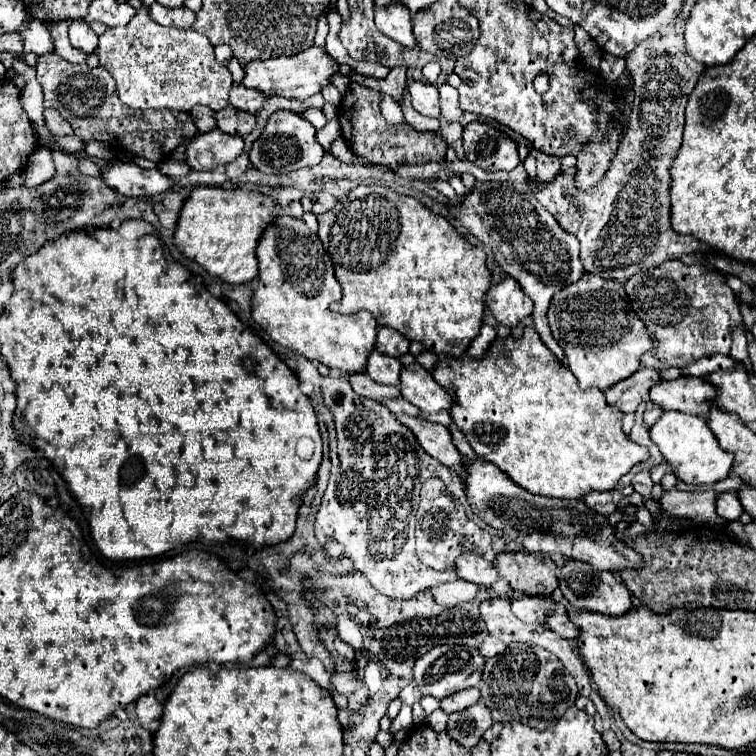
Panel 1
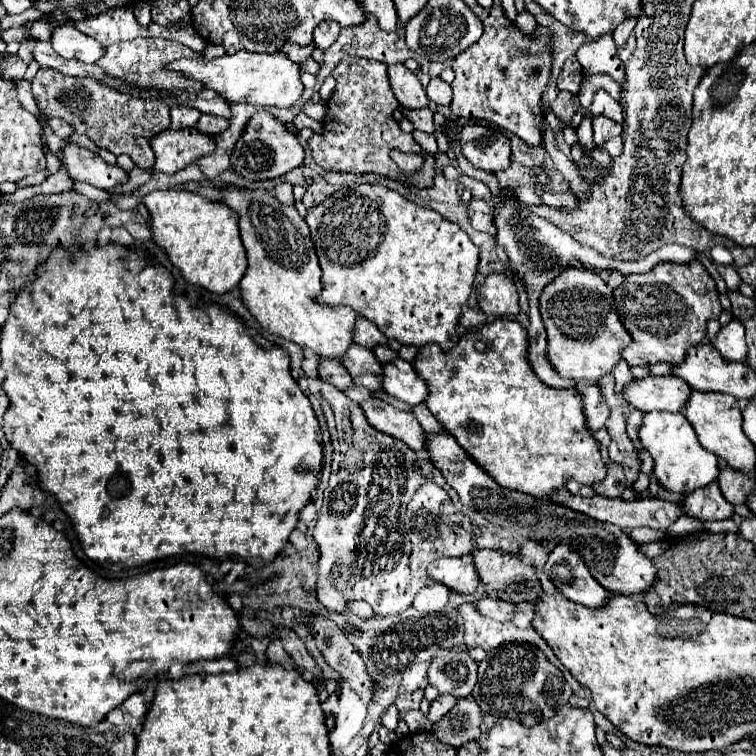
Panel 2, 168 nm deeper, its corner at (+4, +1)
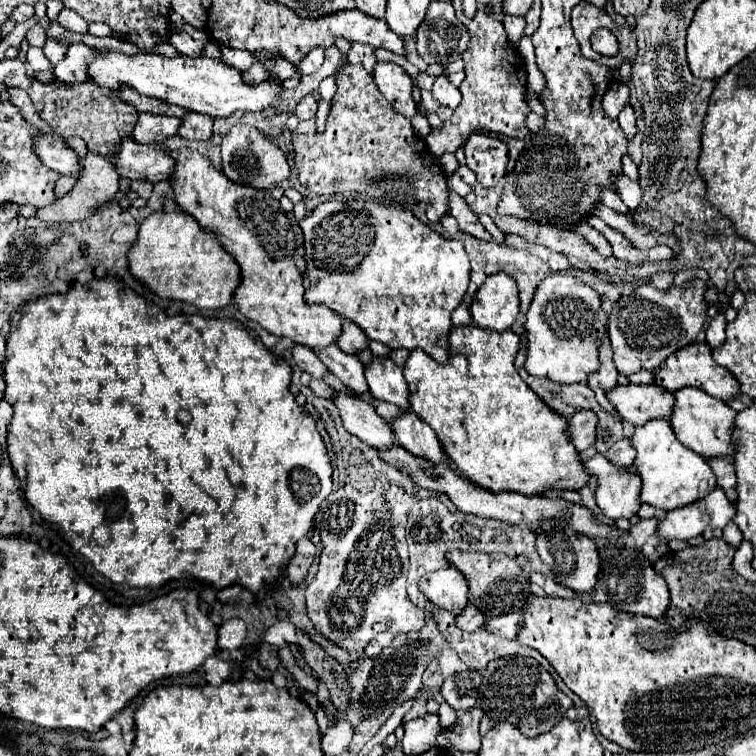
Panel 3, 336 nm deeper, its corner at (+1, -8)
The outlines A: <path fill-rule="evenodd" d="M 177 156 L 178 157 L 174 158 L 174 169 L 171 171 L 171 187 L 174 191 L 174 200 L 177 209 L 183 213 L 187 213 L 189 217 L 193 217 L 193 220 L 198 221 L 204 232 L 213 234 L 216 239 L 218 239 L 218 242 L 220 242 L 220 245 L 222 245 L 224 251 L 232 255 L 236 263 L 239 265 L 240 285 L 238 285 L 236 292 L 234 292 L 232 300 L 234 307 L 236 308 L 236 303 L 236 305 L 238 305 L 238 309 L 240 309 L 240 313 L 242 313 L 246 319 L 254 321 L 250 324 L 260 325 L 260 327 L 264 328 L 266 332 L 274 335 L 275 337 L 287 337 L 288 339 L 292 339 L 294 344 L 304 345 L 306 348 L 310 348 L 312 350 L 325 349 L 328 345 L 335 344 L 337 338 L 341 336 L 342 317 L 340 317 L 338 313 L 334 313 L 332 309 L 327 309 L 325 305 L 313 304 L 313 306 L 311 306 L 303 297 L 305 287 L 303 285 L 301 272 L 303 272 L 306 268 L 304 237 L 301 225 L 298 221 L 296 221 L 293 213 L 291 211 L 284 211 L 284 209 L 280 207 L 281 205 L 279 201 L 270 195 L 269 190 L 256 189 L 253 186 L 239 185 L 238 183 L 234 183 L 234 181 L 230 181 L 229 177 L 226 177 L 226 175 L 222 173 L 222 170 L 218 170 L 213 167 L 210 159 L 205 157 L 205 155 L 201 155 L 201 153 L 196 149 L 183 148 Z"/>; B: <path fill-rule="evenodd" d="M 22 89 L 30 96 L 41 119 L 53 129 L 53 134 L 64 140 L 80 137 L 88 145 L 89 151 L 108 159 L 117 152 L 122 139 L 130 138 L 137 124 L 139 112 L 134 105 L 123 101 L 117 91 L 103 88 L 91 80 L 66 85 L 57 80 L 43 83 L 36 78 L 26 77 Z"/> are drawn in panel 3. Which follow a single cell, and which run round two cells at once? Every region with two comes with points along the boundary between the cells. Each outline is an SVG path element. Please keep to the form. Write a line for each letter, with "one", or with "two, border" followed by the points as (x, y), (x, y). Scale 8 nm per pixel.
A: one
B: one

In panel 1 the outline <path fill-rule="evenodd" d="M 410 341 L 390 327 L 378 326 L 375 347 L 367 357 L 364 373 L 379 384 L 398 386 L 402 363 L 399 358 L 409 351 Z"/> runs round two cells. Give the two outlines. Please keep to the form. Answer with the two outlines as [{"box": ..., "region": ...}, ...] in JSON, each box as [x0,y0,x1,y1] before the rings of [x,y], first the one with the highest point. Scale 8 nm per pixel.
[{"box":[376,326,410,358],"region":[[[378,326],[376,333],[376,351],[389,357],[401,358],[409,351],[410,341],[401,333],[394,332],[390,327]]]},{"box":[364,350,402,386],"region":[[[373,350],[367,357],[367,365],[364,373],[379,384],[398,386],[402,363],[399,358],[383,355],[379,351]]]}]

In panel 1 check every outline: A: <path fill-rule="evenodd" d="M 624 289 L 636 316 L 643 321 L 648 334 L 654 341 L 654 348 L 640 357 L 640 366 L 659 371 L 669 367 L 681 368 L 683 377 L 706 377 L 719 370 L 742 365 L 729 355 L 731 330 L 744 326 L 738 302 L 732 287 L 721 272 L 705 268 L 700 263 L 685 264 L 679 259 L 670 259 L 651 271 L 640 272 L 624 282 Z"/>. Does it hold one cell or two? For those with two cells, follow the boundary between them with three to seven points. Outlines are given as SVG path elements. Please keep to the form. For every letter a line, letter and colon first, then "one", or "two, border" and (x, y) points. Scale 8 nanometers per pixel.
A: two, border (727, 355), (720, 353), (705, 354), (681, 368)

